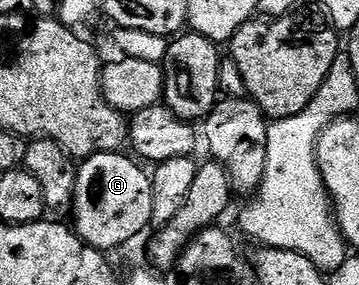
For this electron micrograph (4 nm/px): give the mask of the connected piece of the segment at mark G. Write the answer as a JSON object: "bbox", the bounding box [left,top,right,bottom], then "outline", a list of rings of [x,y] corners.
{"bbox":[71,151,152,253],"outline":[[[103,151],[83,160],[76,168],[71,222],[81,241],[98,251],[112,253],[115,247],[149,230],[152,222],[152,180],[149,172],[144,172],[141,164],[132,159],[127,159],[124,153]]]}

